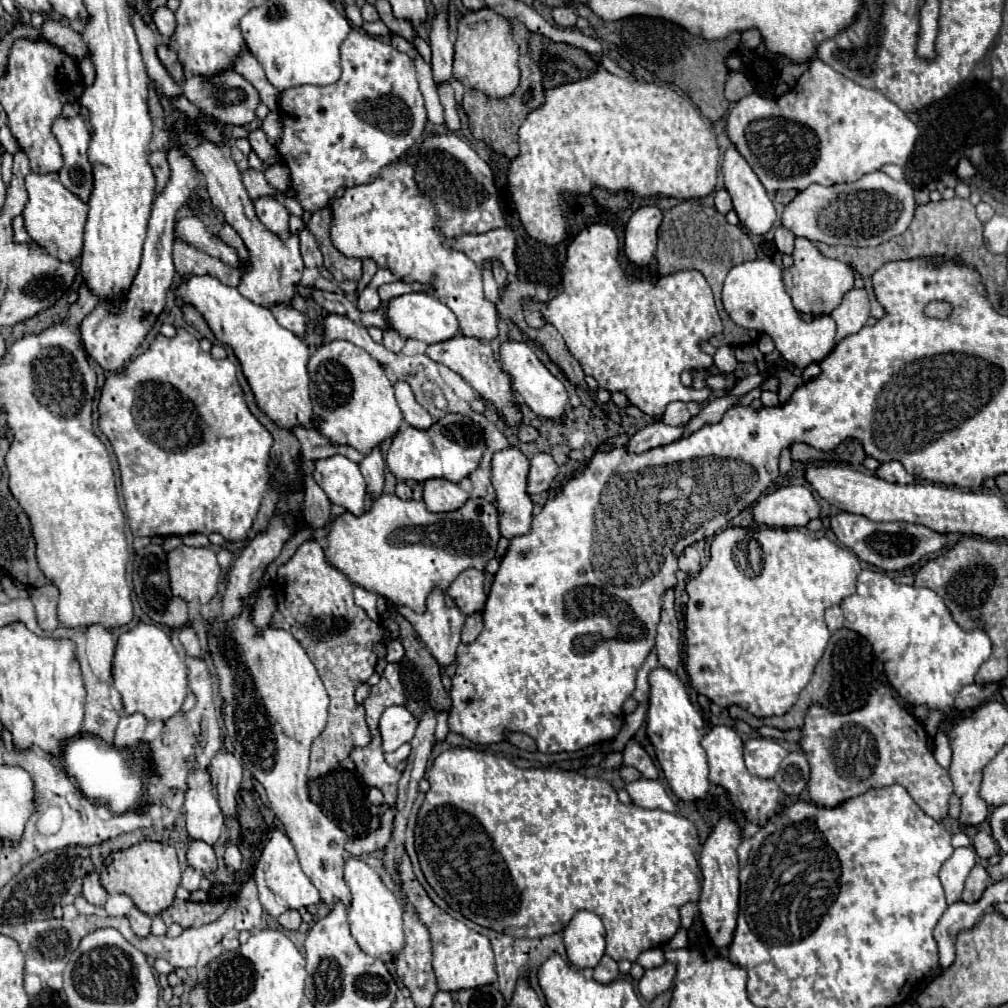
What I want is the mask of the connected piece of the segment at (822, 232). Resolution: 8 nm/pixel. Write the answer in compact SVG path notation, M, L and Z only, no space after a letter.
M874 171L858 179L856 183L844 183L844 185L810 185L806 191L800 191L798 197L784 207L782 223L786 229L790 229L796 237L806 237L810 241L822 241L826 245L854 245L854 247L876 247L886 241L890 241L896 235L902 235L914 217L916 201L914 201L914 189L906 181L894 181L882 171Z

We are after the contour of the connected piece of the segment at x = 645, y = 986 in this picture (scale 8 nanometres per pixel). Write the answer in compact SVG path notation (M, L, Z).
M666 961L660 967L644 971L644 975L640 979L640 985L638 985L638 991L640 991L640 995L646 1001L652 1001L656 995L660 995L662 991L666 991L666 989L672 987L674 977L676 977L676 965L670 963L670 961Z

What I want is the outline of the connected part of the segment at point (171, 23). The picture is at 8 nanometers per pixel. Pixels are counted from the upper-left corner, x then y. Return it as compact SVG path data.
M160 7L154 11L154 23L164 37L170 37L176 31L176 15L168 7Z

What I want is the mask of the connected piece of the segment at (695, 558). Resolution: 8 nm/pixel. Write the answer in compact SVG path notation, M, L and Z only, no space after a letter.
M686 547L684 553L678 557L678 567L684 571L688 577L696 575L700 571L700 555L694 547Z

